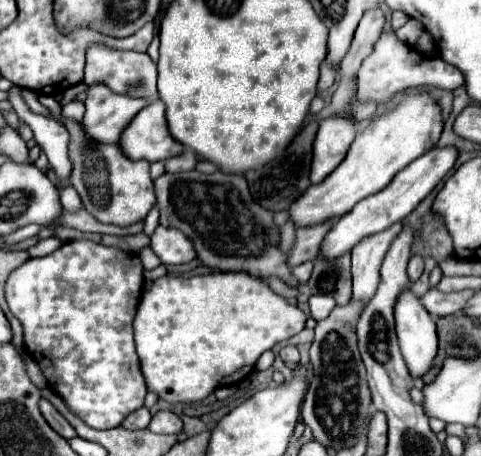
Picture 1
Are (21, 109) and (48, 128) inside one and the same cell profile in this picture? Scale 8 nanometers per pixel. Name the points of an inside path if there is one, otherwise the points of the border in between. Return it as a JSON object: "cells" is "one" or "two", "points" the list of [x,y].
{"cells":"one","points":[[33,120]]}

